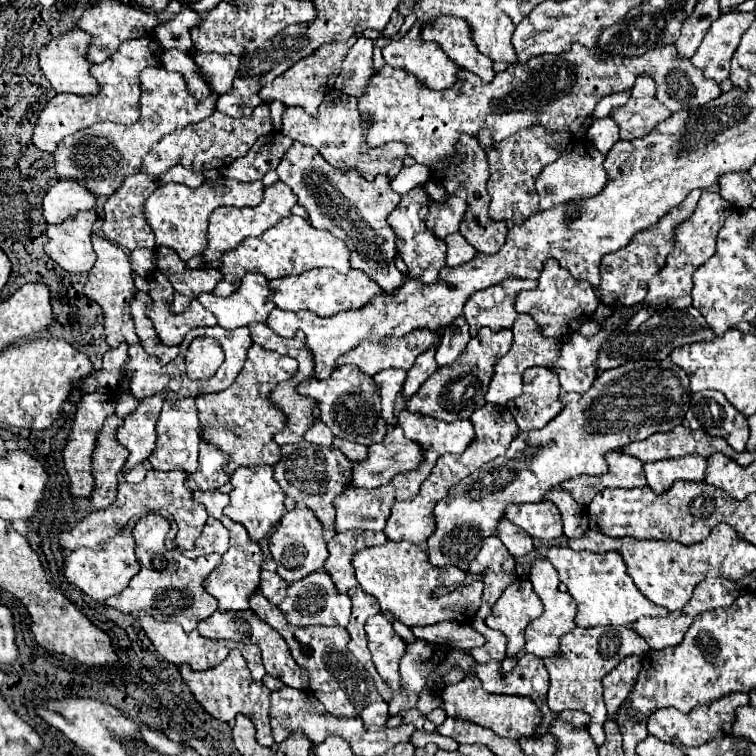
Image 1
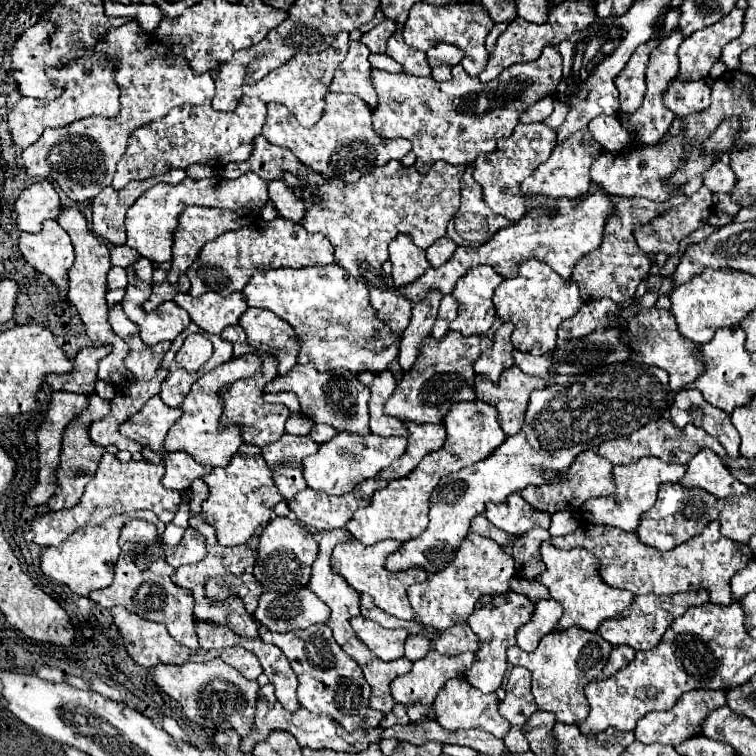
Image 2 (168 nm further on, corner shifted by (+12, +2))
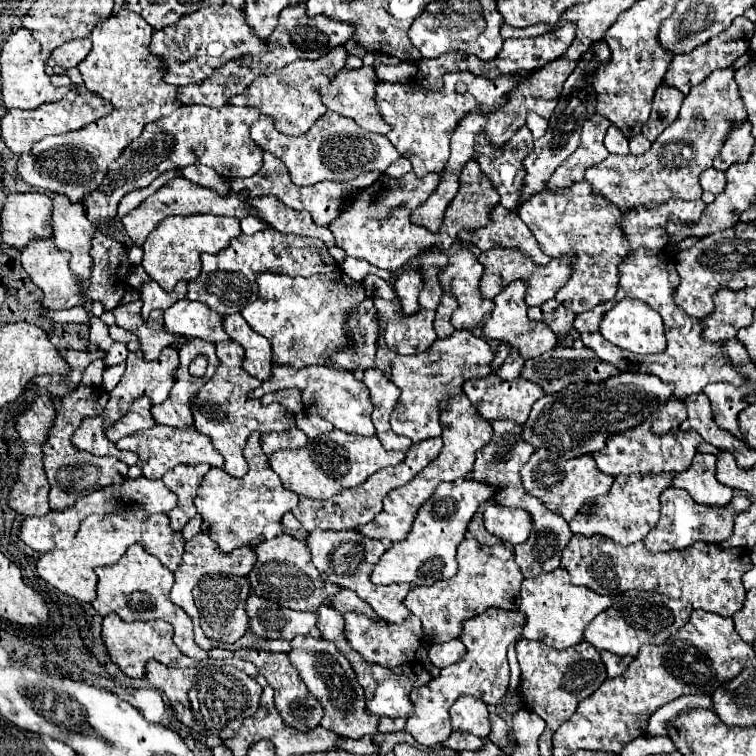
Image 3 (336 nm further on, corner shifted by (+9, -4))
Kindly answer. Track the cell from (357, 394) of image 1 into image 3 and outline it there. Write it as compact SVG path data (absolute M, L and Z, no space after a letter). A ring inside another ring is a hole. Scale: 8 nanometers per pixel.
M273 365L271 369L271 379L263 381L261 387L253 389L249 395L261 399L263 393L279 391L283 387L299 387L303 395L303 405L305 413L309 415L319 415L327 421L333 423L333 427L345 431L345 433L355 433L355 435L375 435L375 427L371 423L371 411L373 405L369 401L367 387L353 377L353 373L327 367L327 365L313 365L313 367L303 367L303 369L293 369L289 365Z

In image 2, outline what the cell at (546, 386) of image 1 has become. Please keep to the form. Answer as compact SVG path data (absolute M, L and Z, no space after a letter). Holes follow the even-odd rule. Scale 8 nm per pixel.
M510 367L500 375L500 383L476 377L476 397L496 407L500 425L506 435L516 435L524 423L530 393L544 389L544 379L524 375L520 367Z

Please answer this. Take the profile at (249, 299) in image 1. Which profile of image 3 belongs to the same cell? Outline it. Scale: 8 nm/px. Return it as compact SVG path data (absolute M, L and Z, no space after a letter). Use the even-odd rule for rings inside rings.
M181 299L171 309L163 313L163 323L167 333L185 335L185 337L199 337L203 341L219 343L227 341L227 333L223 333L223 317L211 313L207 305L199 301Z

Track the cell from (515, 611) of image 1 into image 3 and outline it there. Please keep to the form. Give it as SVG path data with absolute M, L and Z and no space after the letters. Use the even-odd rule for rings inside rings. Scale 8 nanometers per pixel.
M487 609L483 615L475 615L463 621L463 631L459 639L463 641L467 653L455 665L441 669L441 675L433 679L429 685L419 687L411 693L411 701L415 705L413 717L407 719L405 731L409 731L417 743L425 747L433 747L437 743L447 741L451 733L449 709L457 701L459 695L473 695L487 705L497 705L509 687L509 663L507 663L507 647L521 639L521 629L525 625L525 617L521 611L505 611L505 609Z

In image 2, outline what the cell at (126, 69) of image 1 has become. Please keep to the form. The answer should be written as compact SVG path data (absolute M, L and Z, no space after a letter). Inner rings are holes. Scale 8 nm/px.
M90 53L74 63L62 68L45 67L50 79L64 83L64 95L52 101L48 99L28 99L22 97L16 107L8 115L8 127L12 133L12 141L26 149L36 143L46 127L66 127L72 121L100 115L100 117L116 117L120 113L120 87L114 81L116 75L116 59L108 53Z

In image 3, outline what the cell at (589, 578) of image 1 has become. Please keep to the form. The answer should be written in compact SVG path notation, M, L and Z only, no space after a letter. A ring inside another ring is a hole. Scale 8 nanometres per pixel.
M555 569L553 573L543 573L533 579L525 579L521 583L521 603L519 611L527 615L527 623L523 627L523 639L543 641L555 649L575 647L583 639L583 629L589 625L593 617L597 617L607 605L613 603L609 595L591 593L591 589L583 589L571 583L565 569Z

